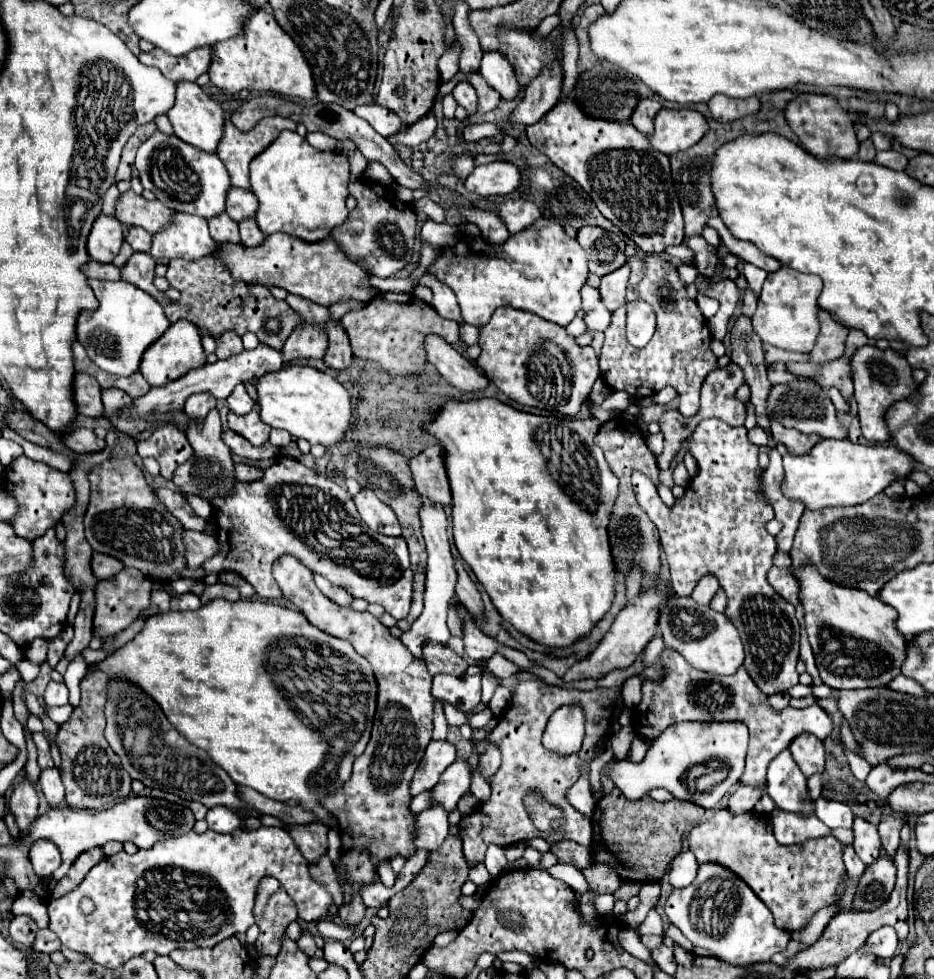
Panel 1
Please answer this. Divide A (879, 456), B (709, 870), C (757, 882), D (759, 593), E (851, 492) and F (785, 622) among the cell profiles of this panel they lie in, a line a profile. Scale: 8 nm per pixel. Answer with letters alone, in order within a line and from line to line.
A E
B
C
D F

